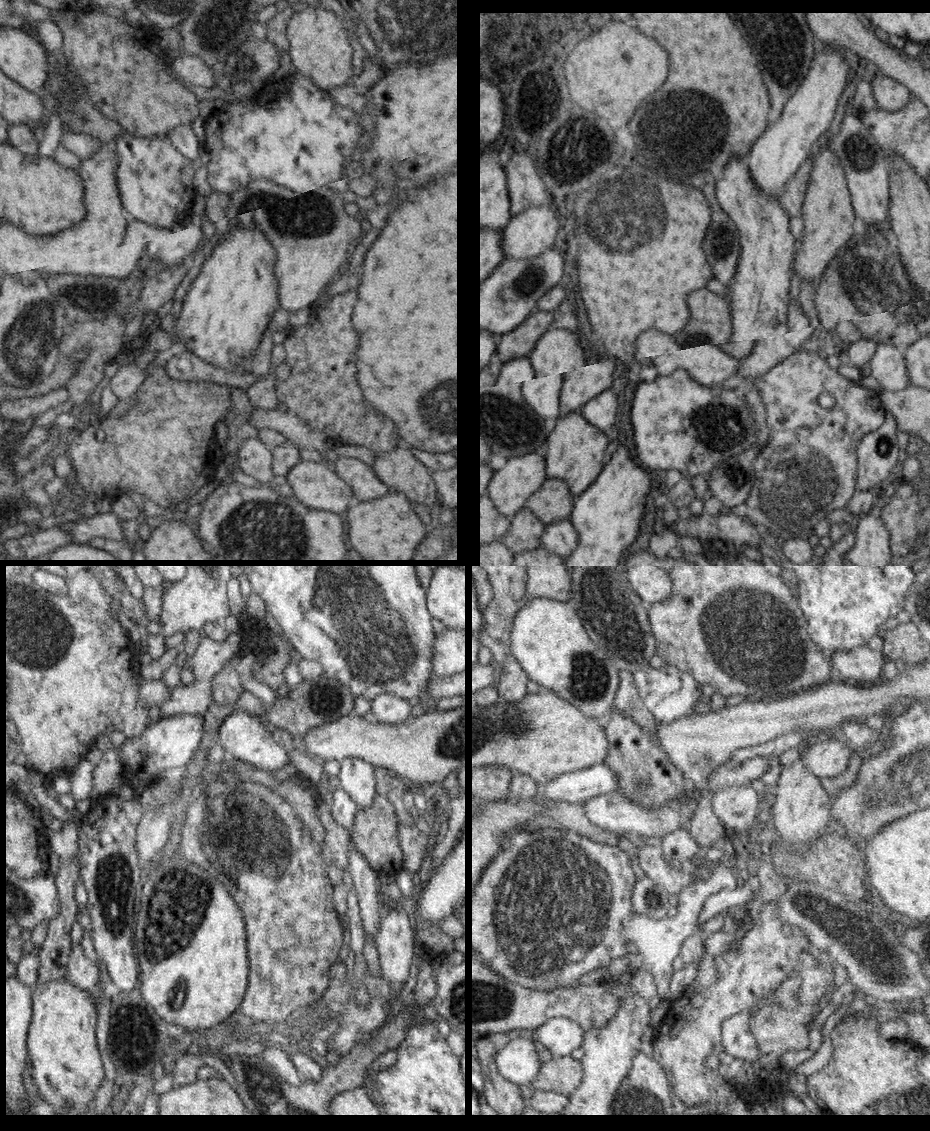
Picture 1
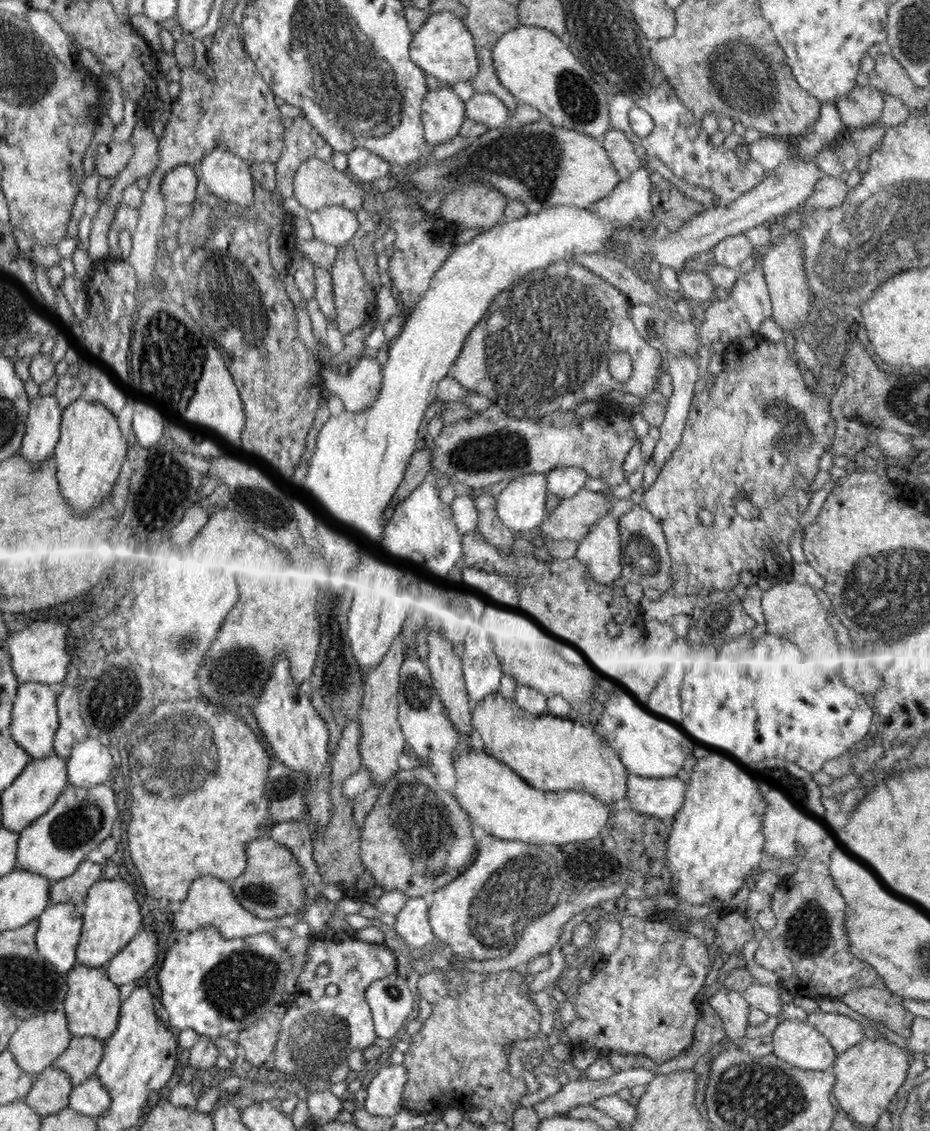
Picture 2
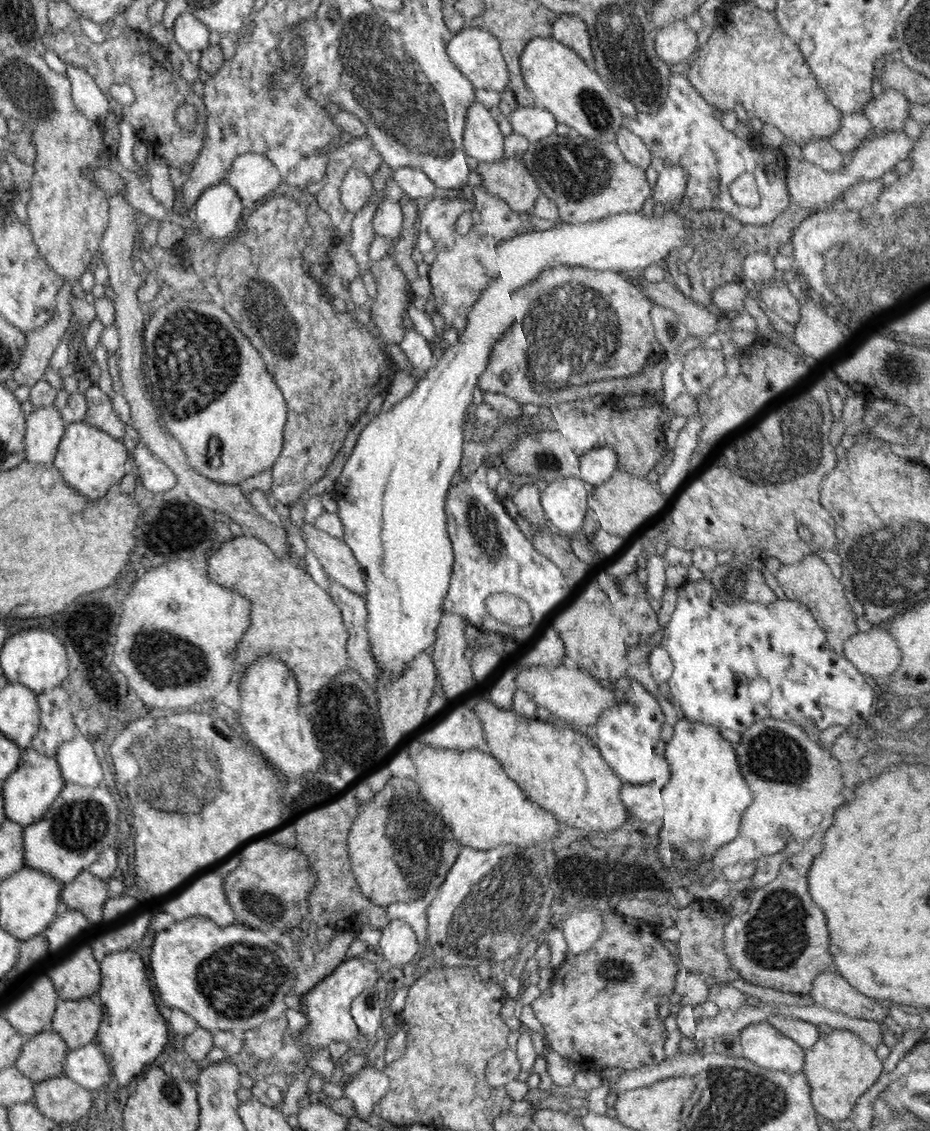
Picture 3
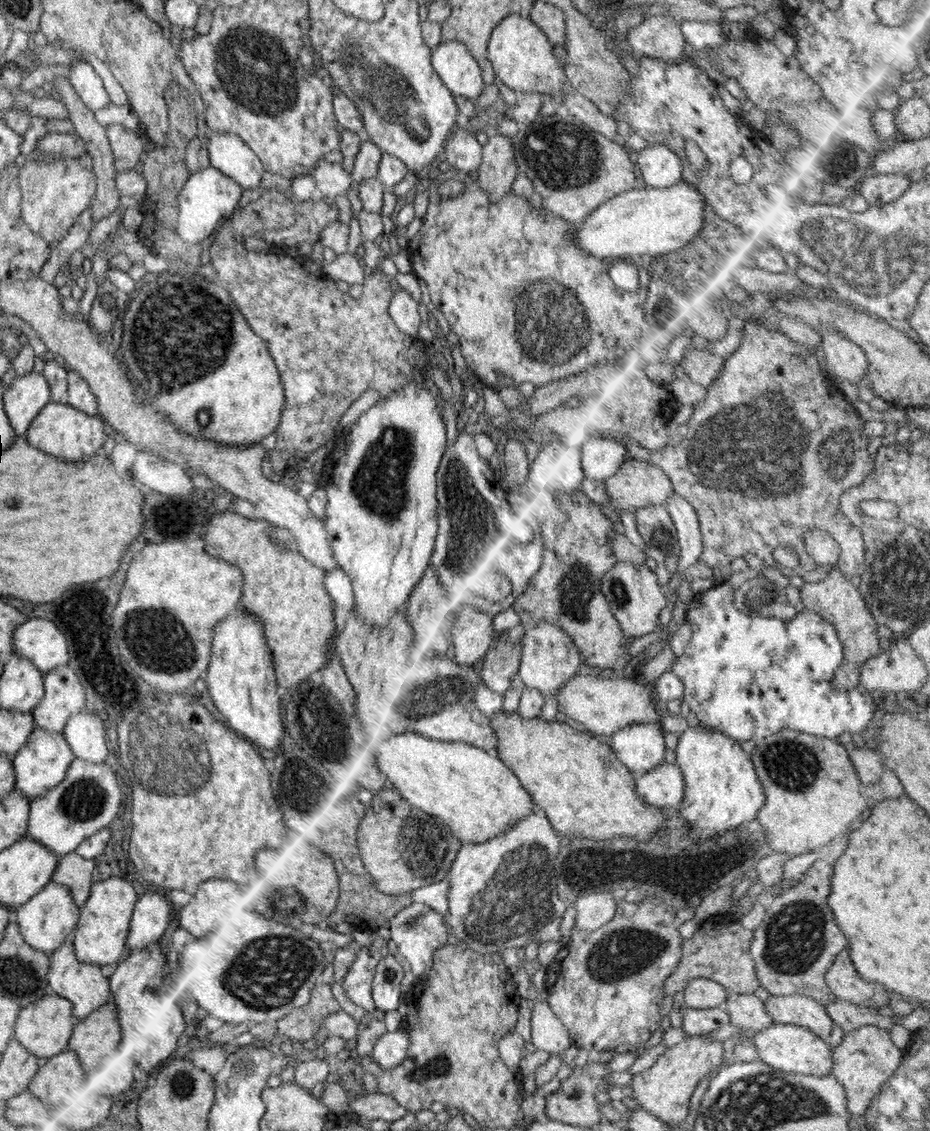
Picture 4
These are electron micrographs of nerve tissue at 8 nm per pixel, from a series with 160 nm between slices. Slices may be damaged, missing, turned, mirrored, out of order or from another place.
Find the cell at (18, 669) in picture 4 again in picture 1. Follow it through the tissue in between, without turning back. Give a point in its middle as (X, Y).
(487, 194)

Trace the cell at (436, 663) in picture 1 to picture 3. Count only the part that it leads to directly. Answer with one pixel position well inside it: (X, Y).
(483, 139)

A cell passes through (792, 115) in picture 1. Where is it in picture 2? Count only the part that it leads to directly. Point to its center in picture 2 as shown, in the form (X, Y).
(360, 460)

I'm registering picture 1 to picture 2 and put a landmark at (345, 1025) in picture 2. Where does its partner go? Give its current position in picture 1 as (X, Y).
(831, 469)

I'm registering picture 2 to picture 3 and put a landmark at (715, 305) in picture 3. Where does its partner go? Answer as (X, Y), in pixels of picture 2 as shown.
(697, 293)

